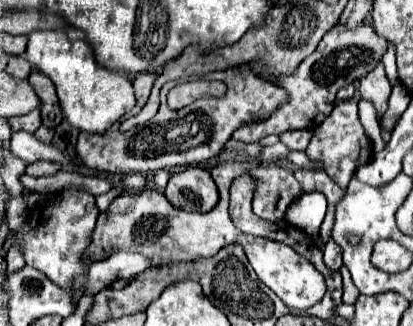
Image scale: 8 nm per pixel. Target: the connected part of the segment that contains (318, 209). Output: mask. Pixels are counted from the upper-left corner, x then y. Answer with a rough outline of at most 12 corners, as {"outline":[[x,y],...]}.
{"outline":[[304,192],[284,218],[316,240],[326,211],[322,192]]}

